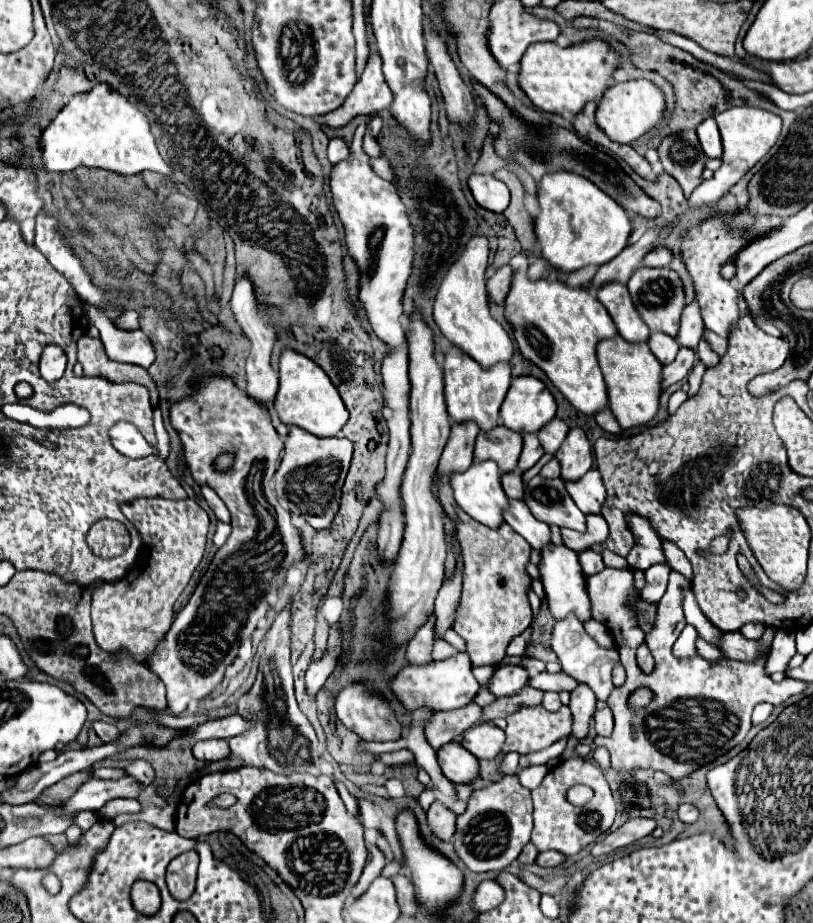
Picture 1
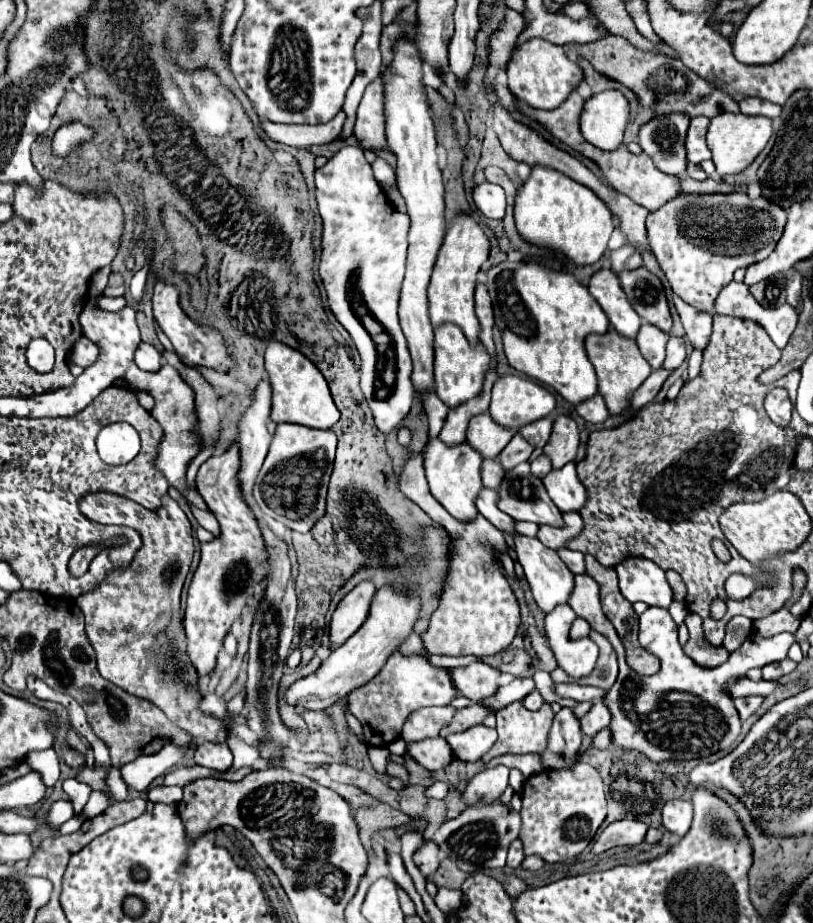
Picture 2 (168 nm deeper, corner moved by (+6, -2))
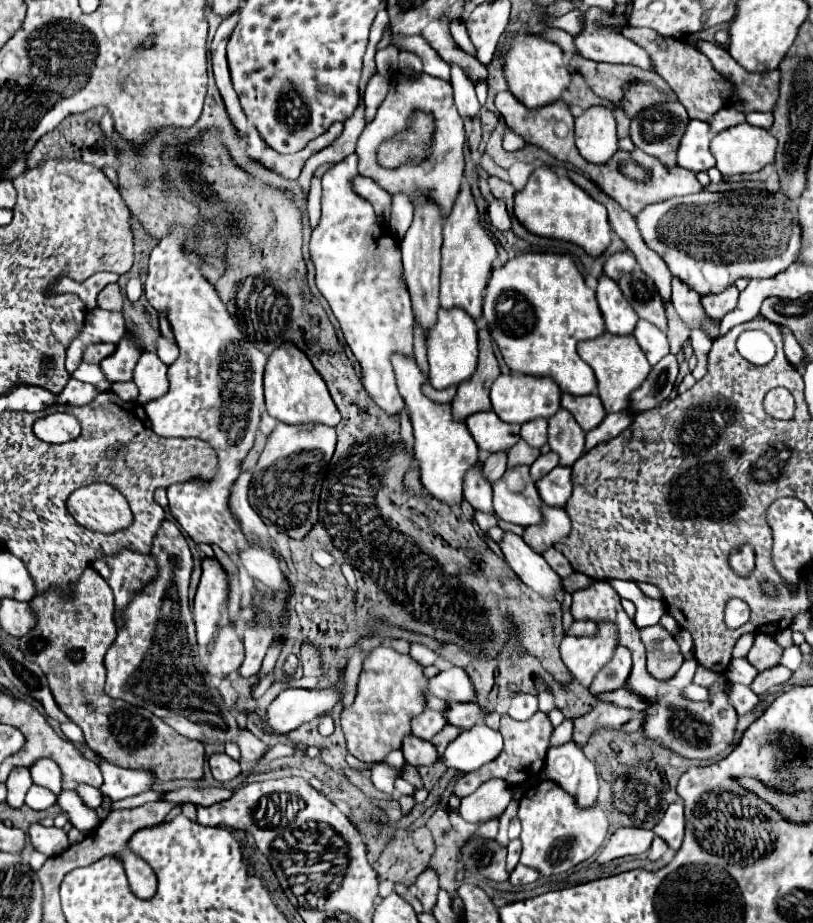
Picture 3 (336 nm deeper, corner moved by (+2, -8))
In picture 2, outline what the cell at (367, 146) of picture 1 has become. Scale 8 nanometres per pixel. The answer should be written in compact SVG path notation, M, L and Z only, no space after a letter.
M375 158L375 162L371 164L371 168L373 168L373 172L375 172L377 182L379 182L383 188L387 188L391 182L395 184L395 172L391 170L391 166L389 166L383 158Z

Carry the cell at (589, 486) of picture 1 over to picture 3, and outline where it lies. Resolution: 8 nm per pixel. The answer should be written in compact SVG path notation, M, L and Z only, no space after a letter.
M557 466L549 474L545 474L541 480L537 480L535 484L545 504L563 508L565 500L569 500L571 496L571 468Z

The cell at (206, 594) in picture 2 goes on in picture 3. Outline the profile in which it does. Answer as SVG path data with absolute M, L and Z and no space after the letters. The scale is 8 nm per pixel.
M215 558L203 560L203 576L193 600L193 618L199 646L207 648L227 606L227 574Z

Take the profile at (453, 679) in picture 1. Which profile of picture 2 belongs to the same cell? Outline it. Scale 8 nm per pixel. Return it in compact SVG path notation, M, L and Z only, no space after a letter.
M401 652L393 654L381 672L367 682L365 686L349 694L349 708L361 722L367 722L375 732L381 734L381 740L373 740L373 746L385 746L401 734L405 718L425 706L447 706L457 696L457 688L451 678L451 670L433 666L423 656L403 656Z

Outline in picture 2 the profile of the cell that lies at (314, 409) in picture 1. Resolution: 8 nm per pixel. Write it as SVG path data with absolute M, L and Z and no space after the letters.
M271 342L265 350L265 368L269 372L273 388L273 406L271 406L273 422L277 424L291 422L315 430L329 430L339 420L339 410L331 398L323 374L301 352L281 342Z

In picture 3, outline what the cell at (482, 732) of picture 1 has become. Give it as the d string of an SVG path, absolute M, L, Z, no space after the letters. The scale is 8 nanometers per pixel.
M475 724L463 730L445 750L443 764L457 772L475 772L483 764L495 760L503 750L503 738L487 724Z

